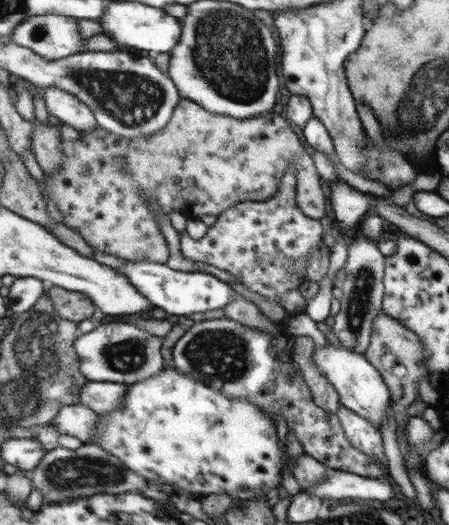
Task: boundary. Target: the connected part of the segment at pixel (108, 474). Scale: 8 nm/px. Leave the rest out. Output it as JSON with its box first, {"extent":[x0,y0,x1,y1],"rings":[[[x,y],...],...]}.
{"extent":[25,443,148,503],"rings":[[[86,443],[76,450],[63,447],[54,449],[43,458],[43,463],[35,470],[25,470],[25,473],[33,479],[36,489],[45,491],[45,503],[63,503],[65,497],[77,499],[101,493],[117,495],[135,492],[148,486],[145,479],[137,471],[133,471],[125,461],[105,451],[101,445],[93,443]]]}

